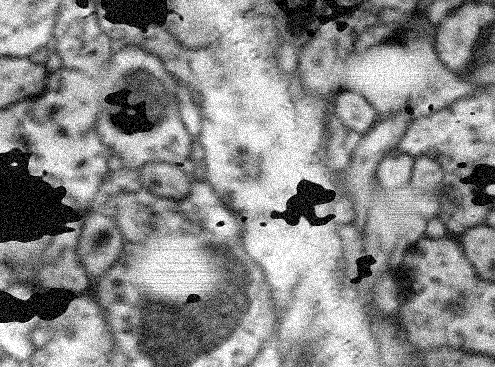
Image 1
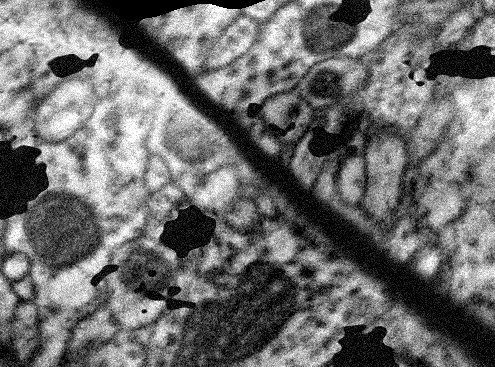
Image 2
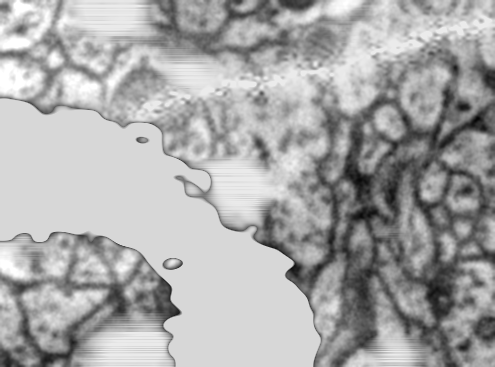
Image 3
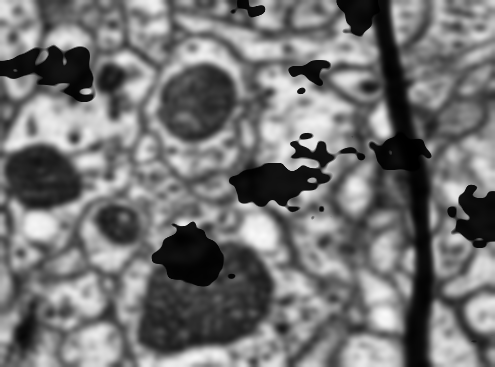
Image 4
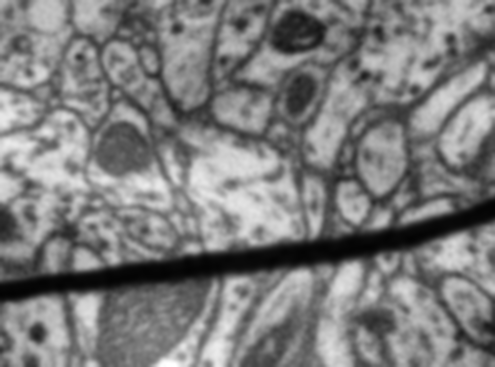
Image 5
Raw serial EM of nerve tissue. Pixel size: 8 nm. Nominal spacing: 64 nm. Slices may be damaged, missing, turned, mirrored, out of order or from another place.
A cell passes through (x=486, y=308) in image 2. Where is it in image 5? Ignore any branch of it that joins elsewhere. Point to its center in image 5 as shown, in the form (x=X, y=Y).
(x=470, y=306)

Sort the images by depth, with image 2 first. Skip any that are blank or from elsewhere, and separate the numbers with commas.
2, 4, 3, 1, 5

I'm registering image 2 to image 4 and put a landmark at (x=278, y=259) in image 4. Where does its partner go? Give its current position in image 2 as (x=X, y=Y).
(x=301, y=264)

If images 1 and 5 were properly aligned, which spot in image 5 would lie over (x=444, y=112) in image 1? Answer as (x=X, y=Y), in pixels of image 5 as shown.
(x=432, y=205)

